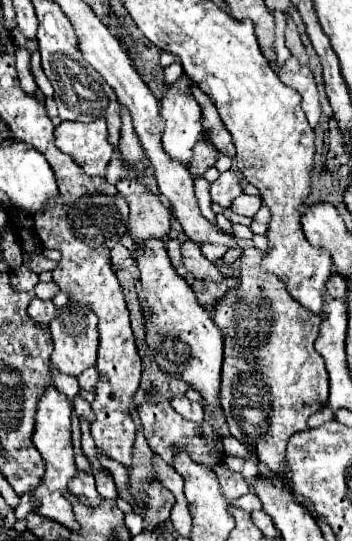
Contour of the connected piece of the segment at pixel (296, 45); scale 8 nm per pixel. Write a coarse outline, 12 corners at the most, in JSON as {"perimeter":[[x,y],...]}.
{"perimeter":[[287,18],[285,44],[301,64],[309,62],[299,28]]}

